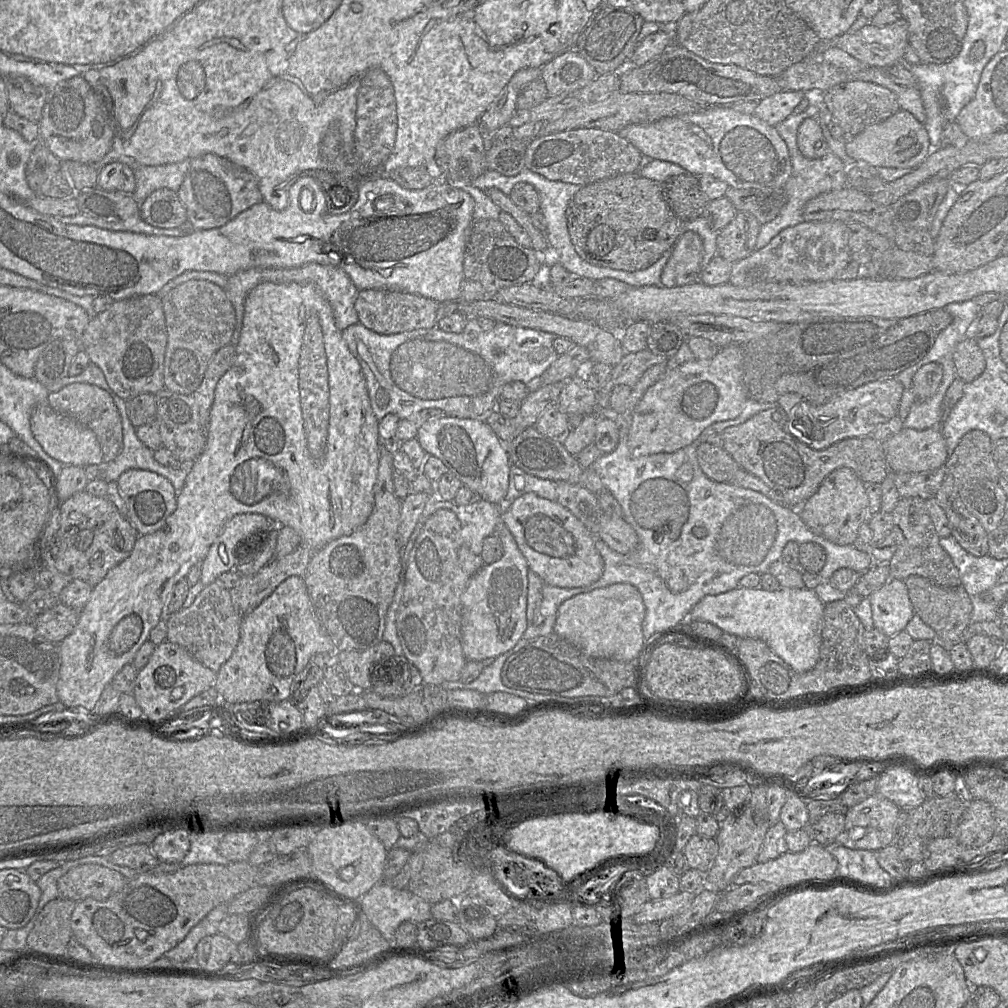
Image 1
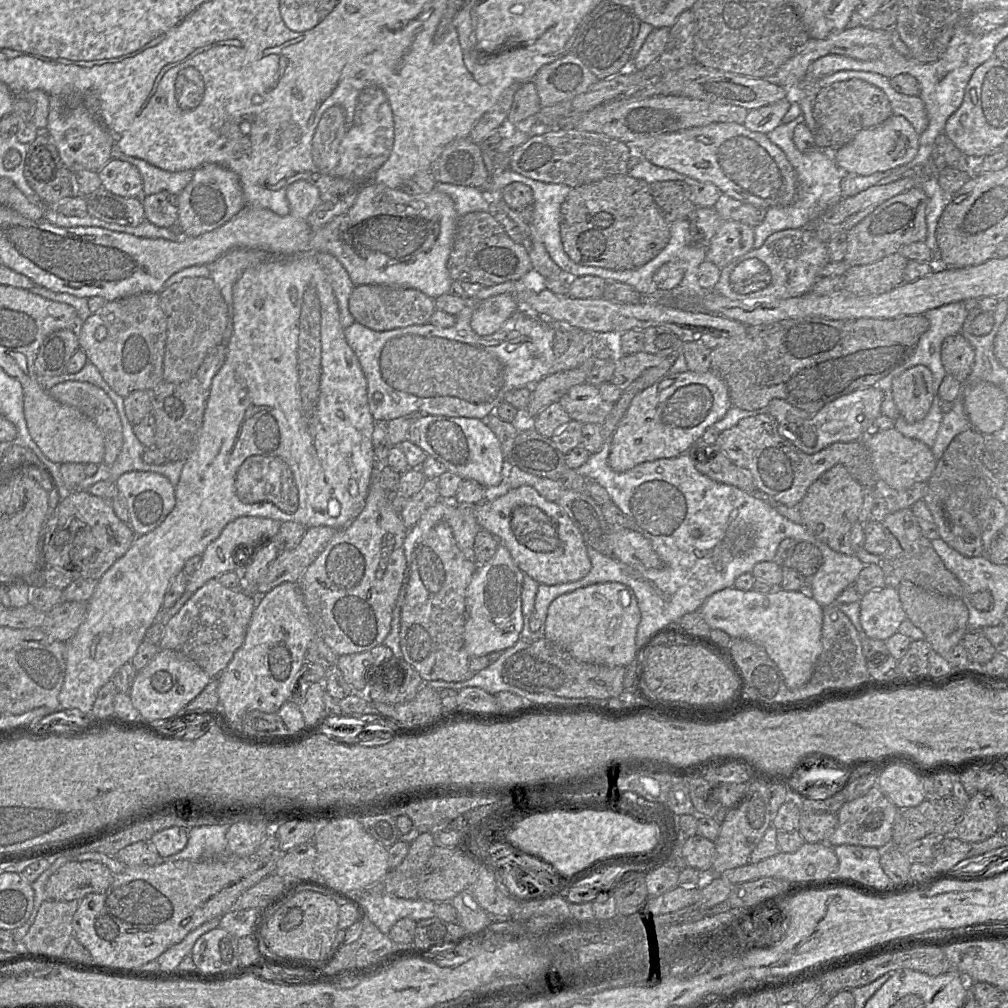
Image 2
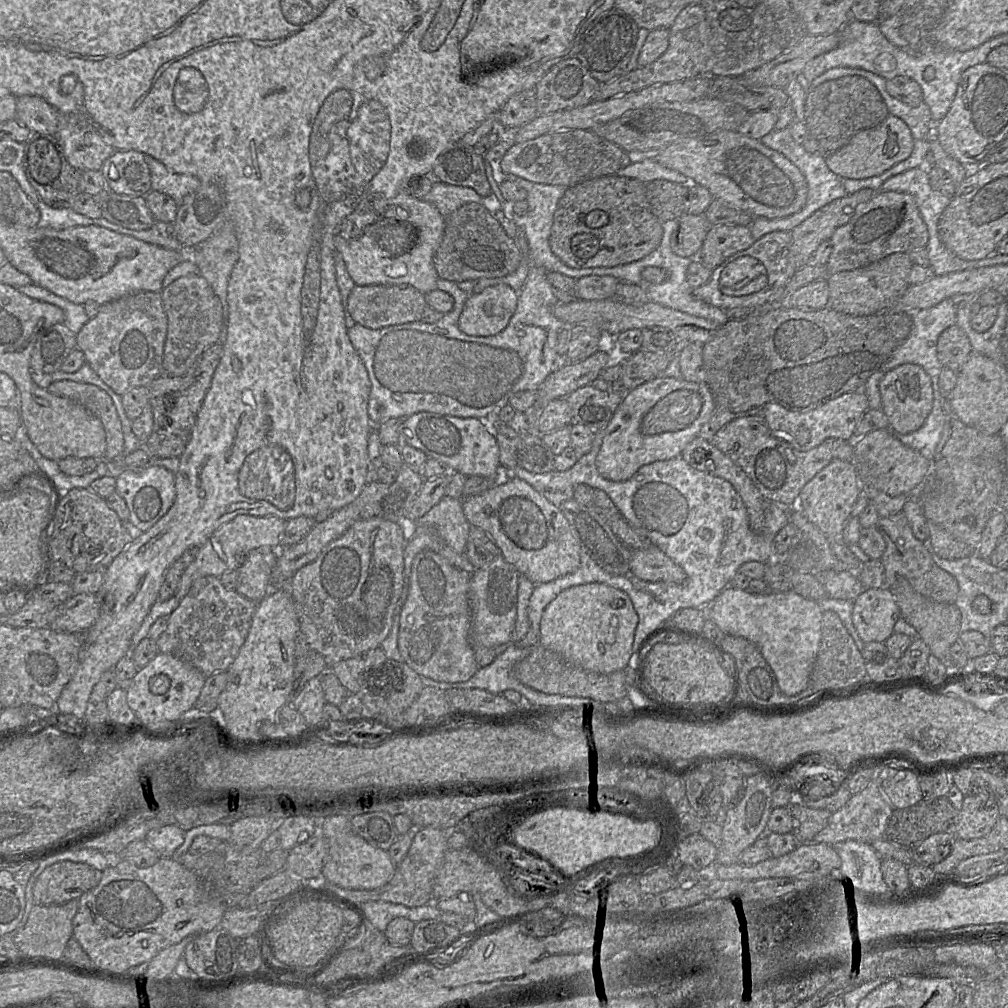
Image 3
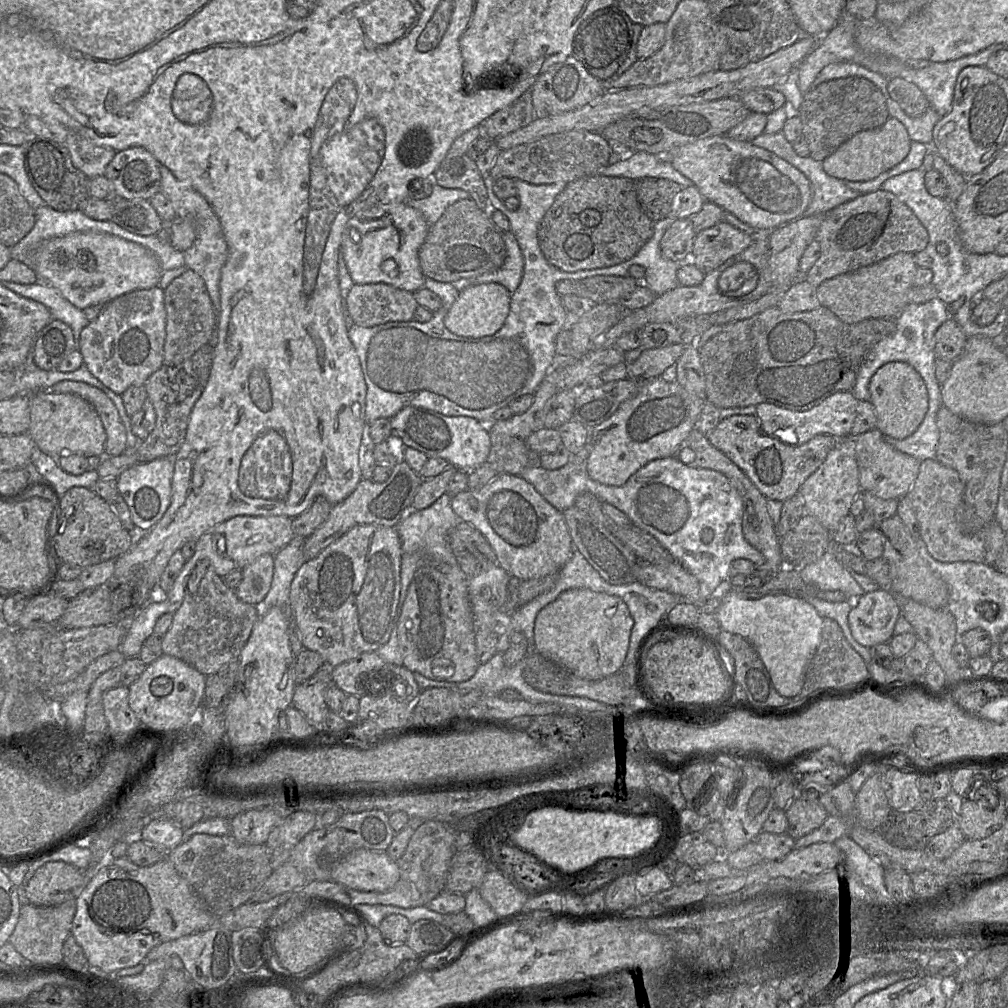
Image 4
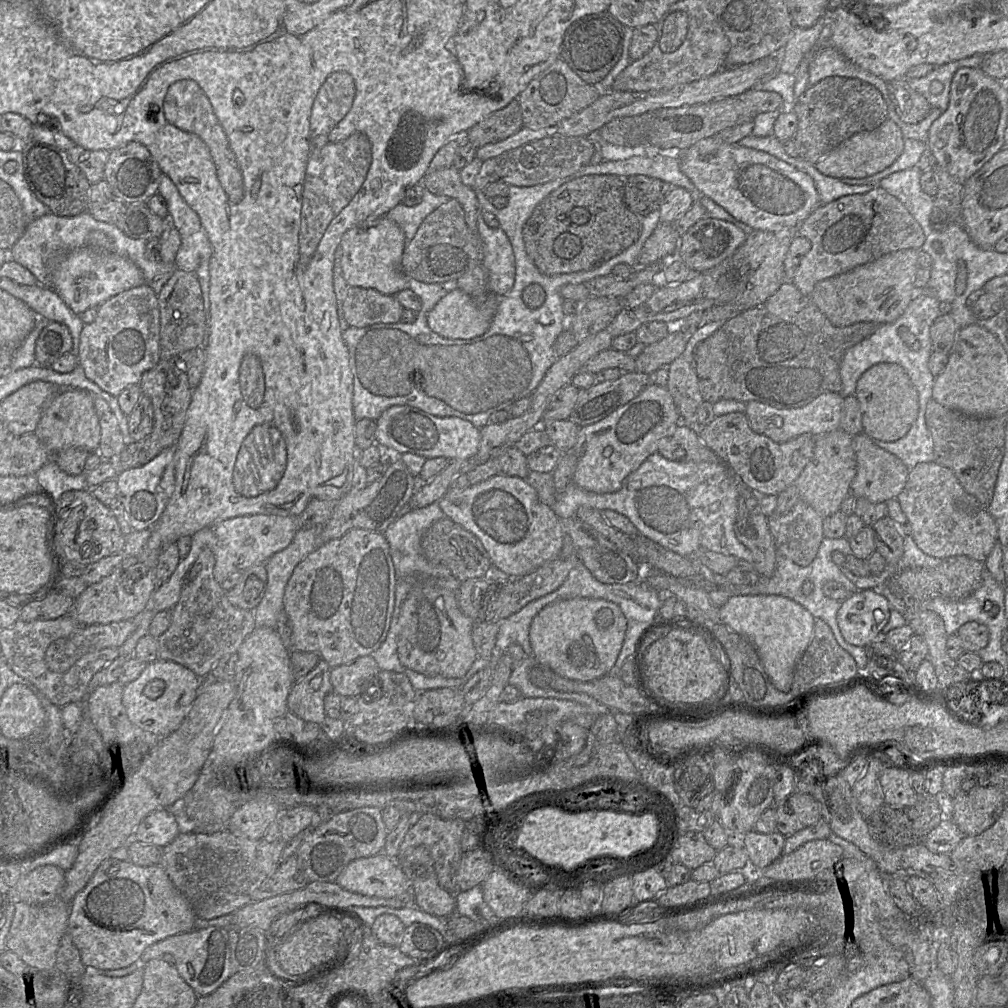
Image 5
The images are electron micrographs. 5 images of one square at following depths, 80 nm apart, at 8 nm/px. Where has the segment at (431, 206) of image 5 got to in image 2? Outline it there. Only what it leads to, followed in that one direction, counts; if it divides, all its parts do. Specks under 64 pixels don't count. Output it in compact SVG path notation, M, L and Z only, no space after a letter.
M435 181L434 190L451 197L459 217L474 211L490 212L489 203L477 188Z

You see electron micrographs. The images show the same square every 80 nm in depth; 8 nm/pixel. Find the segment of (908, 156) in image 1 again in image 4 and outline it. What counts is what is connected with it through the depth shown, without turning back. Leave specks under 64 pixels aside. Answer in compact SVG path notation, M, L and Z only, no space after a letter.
M889 117L881 127L862 131L843 143L822 161L823 170L841 180L870 180L903 161L909 153L911 142L905 126L898 119Z

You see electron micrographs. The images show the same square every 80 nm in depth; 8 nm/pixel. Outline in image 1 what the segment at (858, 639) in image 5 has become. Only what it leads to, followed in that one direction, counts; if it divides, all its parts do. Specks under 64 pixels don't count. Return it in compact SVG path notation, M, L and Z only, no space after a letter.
M890 579L881 588L873 592L869 596L869 600L874 628L889 638L904 631L908 622L915 615L907 586L902 580Z

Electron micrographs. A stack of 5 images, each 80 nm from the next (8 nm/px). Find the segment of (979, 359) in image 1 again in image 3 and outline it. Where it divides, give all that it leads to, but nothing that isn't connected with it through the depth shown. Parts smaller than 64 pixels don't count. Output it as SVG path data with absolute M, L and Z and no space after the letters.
M957 325L946 328L937 341L937 356L944 367L959 372L974 352L965 332Z

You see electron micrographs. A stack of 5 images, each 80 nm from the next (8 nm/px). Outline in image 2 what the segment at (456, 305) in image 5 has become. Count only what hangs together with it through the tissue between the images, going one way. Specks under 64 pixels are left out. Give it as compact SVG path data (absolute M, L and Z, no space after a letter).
M510 293L491 296L478 302L472 312L471 328L480 335L493 334L518 311L518 302Z

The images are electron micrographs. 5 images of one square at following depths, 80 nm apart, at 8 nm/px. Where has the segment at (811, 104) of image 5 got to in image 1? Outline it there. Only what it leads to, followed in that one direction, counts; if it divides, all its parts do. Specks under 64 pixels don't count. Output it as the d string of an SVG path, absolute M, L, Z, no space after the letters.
M850 80L822 94L822 100L831 114L832 121L843 130L846 141L859 135L866 127L888 119L900 109L897 96L887 88L862 80Z

